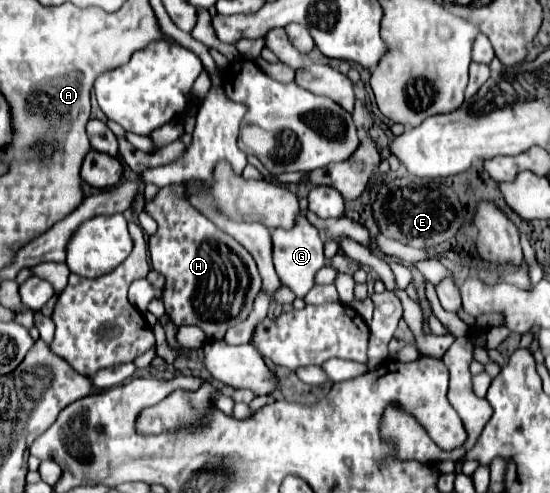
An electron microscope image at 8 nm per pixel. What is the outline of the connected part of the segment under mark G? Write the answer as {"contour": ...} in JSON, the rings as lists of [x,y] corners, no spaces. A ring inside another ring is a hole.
{"contour":[[[305,217],[297,219],[297,225],[289,231],[275,229],[273,231],[273,263],[275,271],[283,285],[287,285],[295,295],[307,295],[307,291],[315,285],[317,271],[325,265],[323,241],[319,237],[317,227],[313,227]]]}

